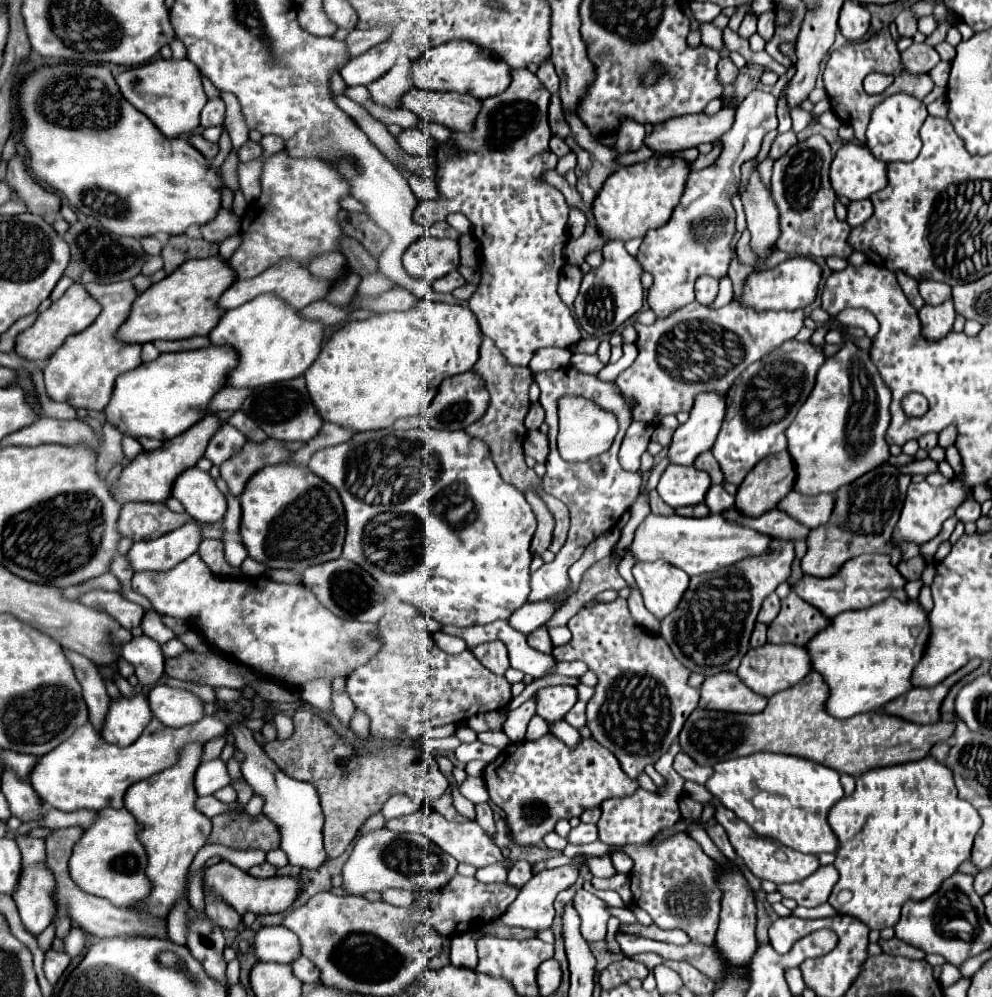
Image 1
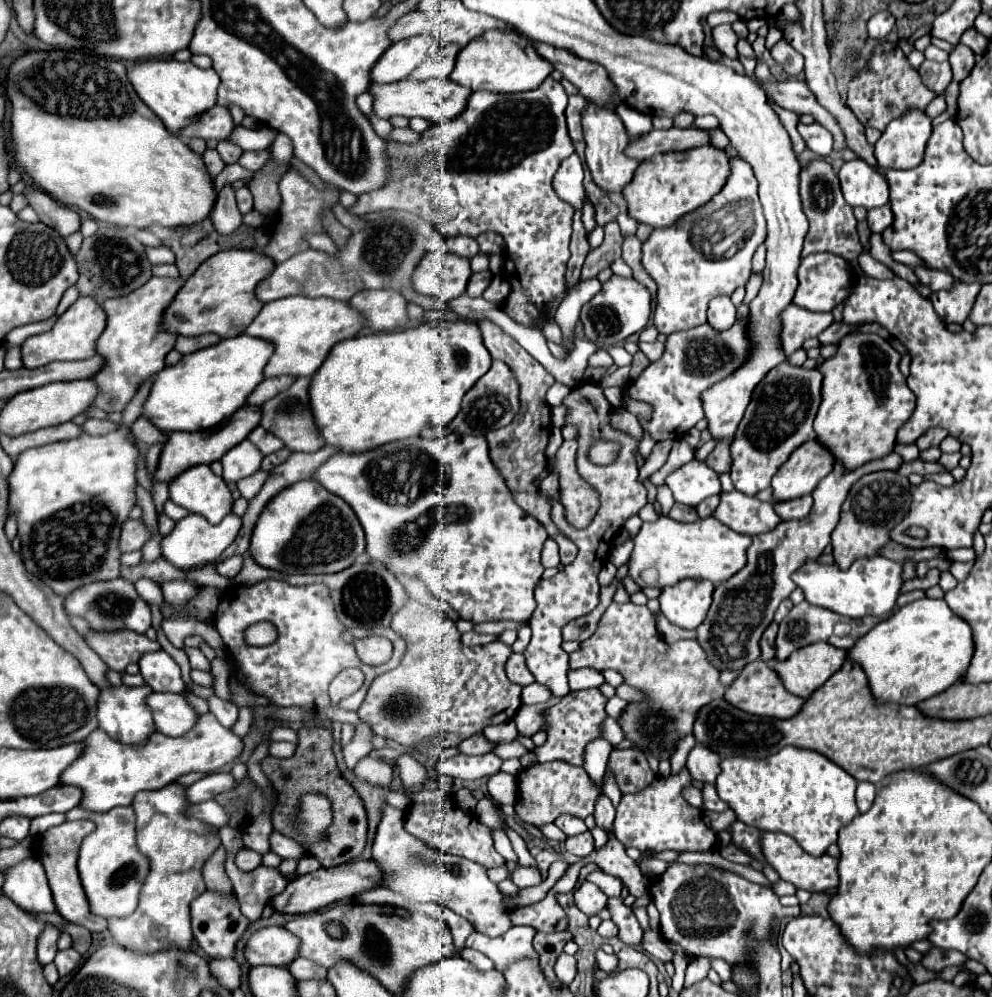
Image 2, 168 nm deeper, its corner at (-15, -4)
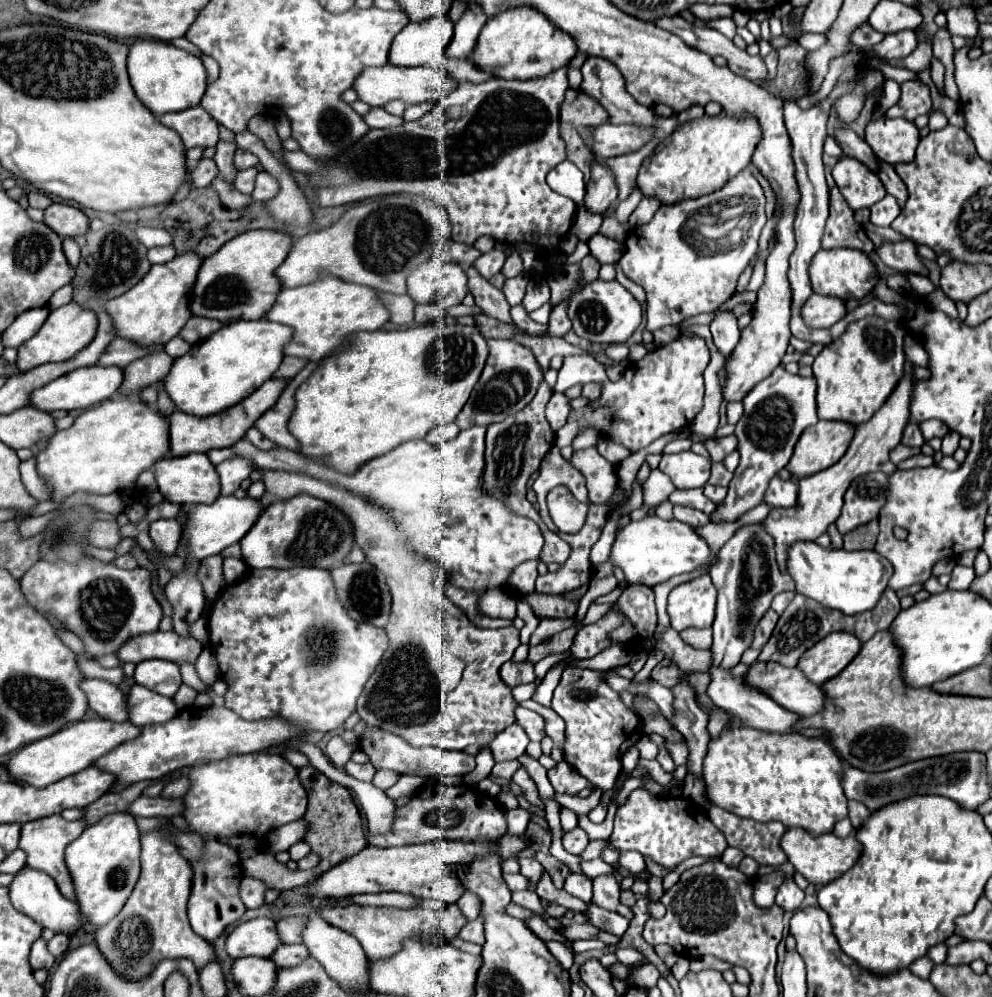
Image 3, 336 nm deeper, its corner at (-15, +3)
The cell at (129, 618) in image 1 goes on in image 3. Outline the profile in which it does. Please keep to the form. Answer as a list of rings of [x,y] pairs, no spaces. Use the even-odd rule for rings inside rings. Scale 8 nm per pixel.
[[[97,558],[67,564],[39,560],[31,566],[21,582],[21,592],[27,602],[45,616],[59,620],[69,632],[77,634],[91,658],[115,654],[129,638],[159,630],[163,610],[159,608],[149,586],[149,572],[145,568],[121,570],[115,564]]]

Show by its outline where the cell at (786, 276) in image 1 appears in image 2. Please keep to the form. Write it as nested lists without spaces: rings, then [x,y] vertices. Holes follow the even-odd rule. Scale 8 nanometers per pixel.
[[[815,253],[805,259],[801,259],[799,267],[799,285],[793,297],[793,303],[797,307],[803,307],[807,311],[831,311],[835,305],[839,305],[851,291],[851,271],[845,259],[833,255],[833,253]]]

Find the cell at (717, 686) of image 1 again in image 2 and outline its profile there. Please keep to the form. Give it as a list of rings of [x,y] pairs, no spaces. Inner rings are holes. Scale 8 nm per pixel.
[[[761,659],[747,665],[739,673],[739,677],[727,687],[725,699],[727,699],[727,703],[731,703],[733,707],[739,707],[741,711],[747,711],[747,713],[753,713],[753,715],[763,715],[763,717],[777,717],[777,719],[793,717],[803,705],[803,699],[799,699],[797,695],[791,695],[781,685],[777,673],[769,667],[769,663],[765,663]]]

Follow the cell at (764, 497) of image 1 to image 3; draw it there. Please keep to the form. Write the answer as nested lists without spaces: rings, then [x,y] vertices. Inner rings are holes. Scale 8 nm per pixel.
[[[819,420],[815,428],[807,428],[799,438],[787,470],[795,478],[817,474],[839,462],[851,442],[855,428],[837,420]]]

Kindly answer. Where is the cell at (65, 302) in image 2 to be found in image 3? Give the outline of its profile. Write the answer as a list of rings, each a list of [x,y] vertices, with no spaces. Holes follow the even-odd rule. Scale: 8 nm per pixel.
[[[67,284],[67,286],[63,286],[63,288],[59,288],[53,296],[51,296],[51,300],[49,300],[49,310],[55,310],[55,308],[59,308],[59,306],[63,306],[63,304],[69,304],[71,302],[71,284]]]

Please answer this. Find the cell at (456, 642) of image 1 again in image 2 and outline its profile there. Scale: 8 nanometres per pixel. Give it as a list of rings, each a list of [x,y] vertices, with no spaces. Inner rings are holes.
[[[463,633],[461,635],[461,641],[469,647],[469,645],[487,645],[487,643],[491,643],[491,641],[495,641],[495,637],[493,635],[479,635],[479,633]]]

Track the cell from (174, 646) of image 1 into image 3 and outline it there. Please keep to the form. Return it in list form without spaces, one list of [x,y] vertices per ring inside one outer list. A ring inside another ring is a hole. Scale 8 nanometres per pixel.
[[[153,632],[131,638],[117,652],[121,662],[139,664],[143,660],[169,660],[175,664],[185,664],[185,650],[191,658],[197,658],[203,644],[191,636],[179,636],[175,632]]]

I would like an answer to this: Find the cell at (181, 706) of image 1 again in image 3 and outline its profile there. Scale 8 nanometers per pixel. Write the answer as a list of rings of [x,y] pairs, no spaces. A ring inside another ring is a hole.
[[[135,684],[127,696],[127,712],[129,722],[135,726],[149,726],[149,724],[163,724],[177,714],[177,706],[171,698],[159,696],[145,686]]]

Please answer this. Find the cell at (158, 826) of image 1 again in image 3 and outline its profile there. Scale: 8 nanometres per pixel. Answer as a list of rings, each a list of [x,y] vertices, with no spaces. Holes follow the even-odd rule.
[[[151,832],[141,838],[141,876],[125,902],[123,910],[103,928],[95,932],[95,944],[103,952],[111,968],[127,978],[147,978],[153,968],[165,958],[191,958],[197,970],[215,960],[213,946],[197,936],[187,920],[187,898],[191,892],[191,866],[179,856],[177,846],[169,844],[165,832]]]

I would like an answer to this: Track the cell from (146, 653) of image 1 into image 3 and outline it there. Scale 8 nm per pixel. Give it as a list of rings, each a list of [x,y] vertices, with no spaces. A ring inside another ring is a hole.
[[[147,660],[135,668],[135,682],[161,696],[173,698],[181,686],[181,674],[173,662]]]

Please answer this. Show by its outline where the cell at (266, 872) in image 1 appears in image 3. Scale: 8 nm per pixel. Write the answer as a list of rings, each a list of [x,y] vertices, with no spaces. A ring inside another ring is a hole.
[[[243,878],[241,886],[239,886],[239,898],[245,904],[245,908],[259,908],[265,904],[265,900],[263,900],[265,890],[267,890],[267,886],[261,880]]]

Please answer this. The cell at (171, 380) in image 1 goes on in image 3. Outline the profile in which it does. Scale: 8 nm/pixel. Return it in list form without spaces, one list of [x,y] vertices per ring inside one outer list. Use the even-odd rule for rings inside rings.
[[[269,320],[231,322],[173,362],[173,368],[165,378],[165,390],[177,410],[187,414],[211,416],[223,412],[255,392],[265,380],[273,378],[285,356],[283,348],[287,340],[291,340],[291,328],[285,324]]]

